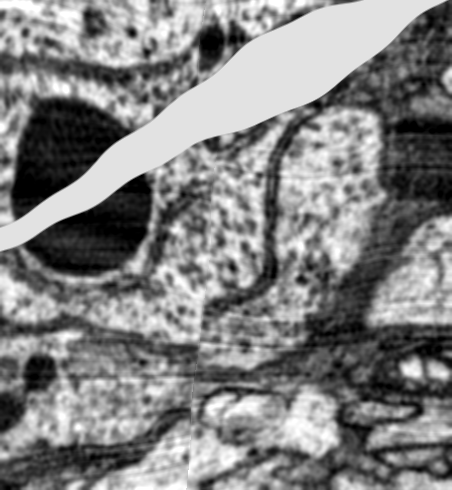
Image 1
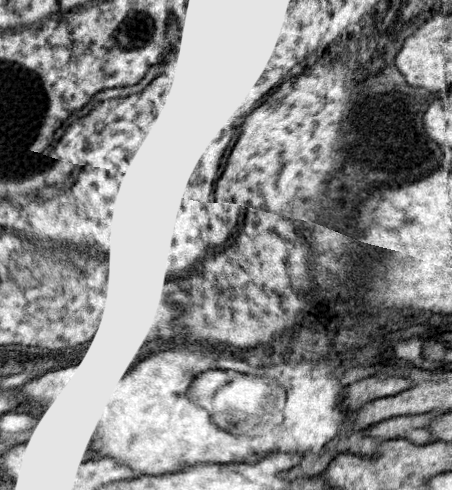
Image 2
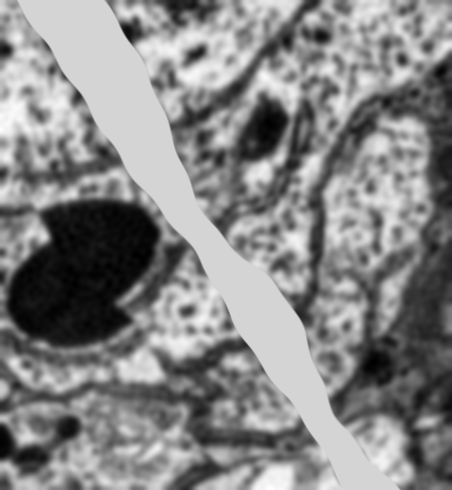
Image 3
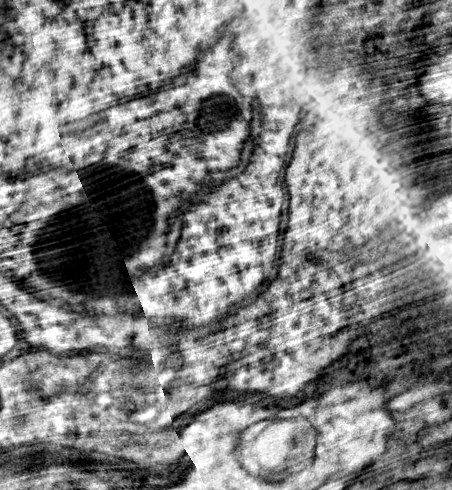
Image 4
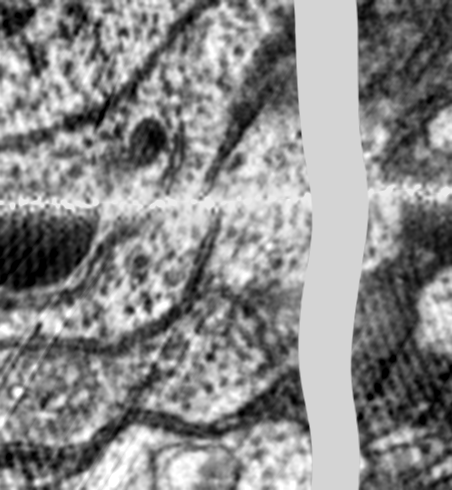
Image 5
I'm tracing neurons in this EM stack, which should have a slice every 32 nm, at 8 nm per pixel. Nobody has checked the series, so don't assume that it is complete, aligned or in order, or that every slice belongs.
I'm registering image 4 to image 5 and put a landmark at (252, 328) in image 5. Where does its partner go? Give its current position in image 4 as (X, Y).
(333, 290)

